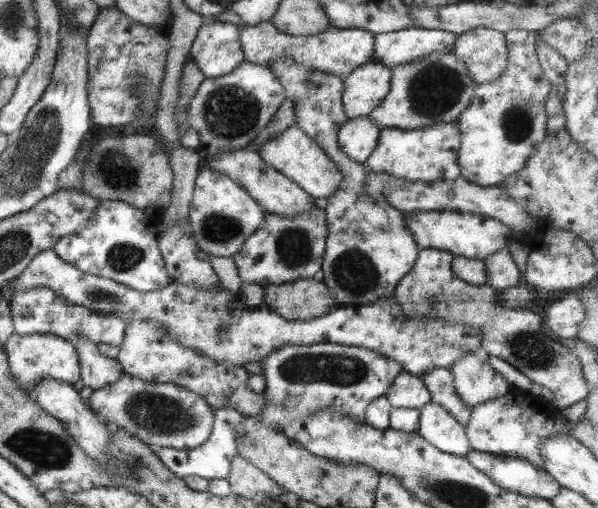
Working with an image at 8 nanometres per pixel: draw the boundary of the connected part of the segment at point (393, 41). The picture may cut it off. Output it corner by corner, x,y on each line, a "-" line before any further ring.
411,26
409,29
400,29
393,33
381,33
375,35
375,48
373,60
387,69
393,69
397,65
409,64
419,61
422,57
433,56
438,52
444,52
449,47
455,46
457,34
449,33
439,28
423,29

